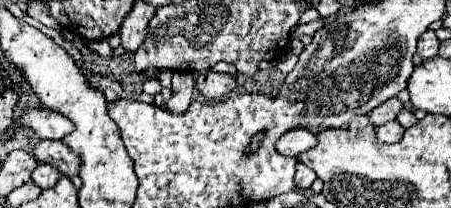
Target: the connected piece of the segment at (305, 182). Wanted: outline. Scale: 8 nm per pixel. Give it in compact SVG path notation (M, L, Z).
M296 163L296 175L294 175L294 181L298 183L298 189L302 189L302 191L310 189L312 183L314 183L314 179L316 179L316 175L314 175L312 169L308 169L308 167L302 165L302 163Z

